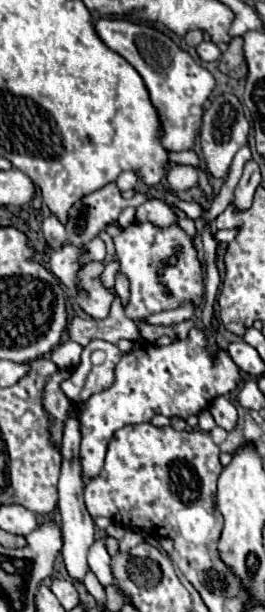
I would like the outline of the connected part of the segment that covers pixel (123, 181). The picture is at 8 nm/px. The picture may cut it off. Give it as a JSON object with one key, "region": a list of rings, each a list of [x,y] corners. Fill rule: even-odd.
{"region":[[[126,171],[126,173],[122,173],[122,175],[116,179],[116,185],[118,185],[120,191],[128,191],[128,189],[134,189],[136,181],[138,181],[138,177],[136,177],[134,173]]]}

